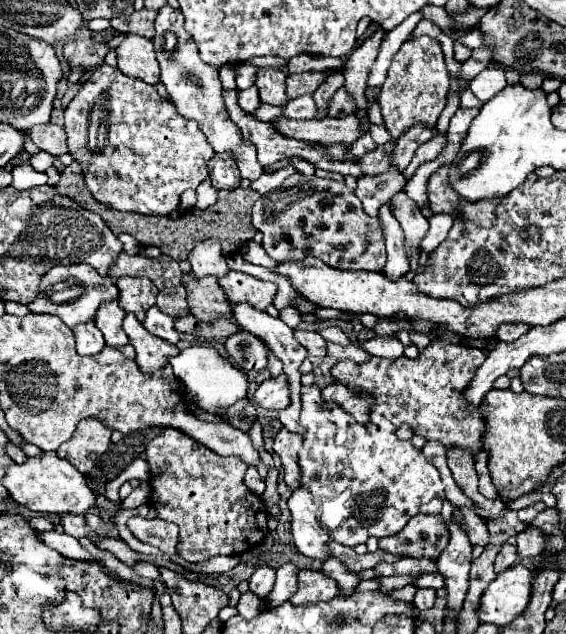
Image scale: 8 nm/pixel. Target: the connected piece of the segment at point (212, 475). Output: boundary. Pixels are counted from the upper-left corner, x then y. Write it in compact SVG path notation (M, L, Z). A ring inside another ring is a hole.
M166 427L162 435L154 437L148 447L146 447L146 461L150 463L150 485L152 485L152 495L150 495L150 505L156 507L158 517L176 523L180 527L180 543L178 543L178 553L190 561L190 563L200 563L208 561L214 555L240 555L250 549L254 549L268 533L266 527L266 505L258 495L254 495L246 485L244 485L244 475L248 465L242 459L236 457L220 457L212 453L208 447L198 443L196 439L188 437L180 429Z

